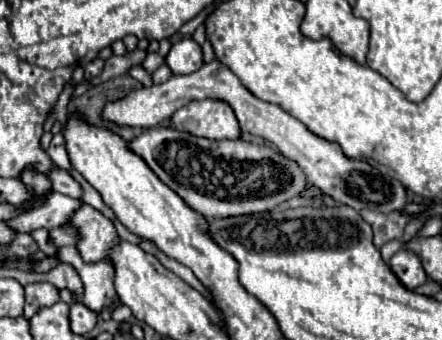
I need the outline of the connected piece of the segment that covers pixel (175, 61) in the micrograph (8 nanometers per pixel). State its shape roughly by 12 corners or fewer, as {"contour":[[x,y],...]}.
{"contour":[[190,37],[166,55],[174,75],[188,75],[204,65],[202,49]]}

